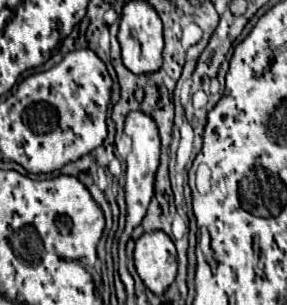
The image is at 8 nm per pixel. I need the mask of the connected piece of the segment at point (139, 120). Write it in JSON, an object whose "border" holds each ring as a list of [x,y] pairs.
{"border":[[[131,111],[124,123],[124,133],[131,137],[133,147],[127,155],[127,183],[125,183],[125,201],[127,201],[127,223],[125,231],[131,233],[147,213],[149,201],[153,197],[153,185],[155,185],[155,171],[159,167],[159,153],[161,153],[161,141],[157,133],[157,125],[149,115],[141,111]]]}

